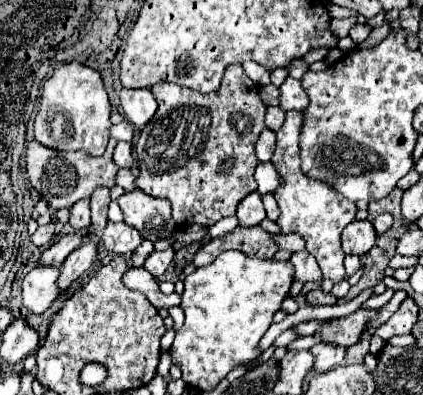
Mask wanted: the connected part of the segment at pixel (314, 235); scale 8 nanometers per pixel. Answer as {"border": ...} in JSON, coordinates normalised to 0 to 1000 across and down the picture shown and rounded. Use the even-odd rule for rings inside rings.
{"border":[[[681,281],[671,316],[652,337],[652,377],[643,413],[662,443],[662,473],[652,478],[648,499],[662,519],[662,549],[657,570],[667,590],[700,590],[723,610],[723,630],[752,656],[752,671],[761,681],[761,696],[785,706],[790,716],[804,716],[813,706],[813,651],[804,625],[804,590],[809,580],[837,559],[842,544],[842,519],[809,499],[804,489],[790,489],[771,463],[742,458],[723,448],[709,433],[709,372],[704,372],[704,342],[709,342],[709,311],[714,311],[714,286],[709,281]]]}

